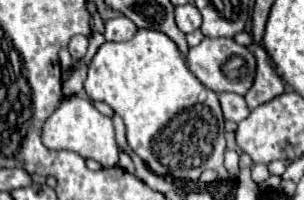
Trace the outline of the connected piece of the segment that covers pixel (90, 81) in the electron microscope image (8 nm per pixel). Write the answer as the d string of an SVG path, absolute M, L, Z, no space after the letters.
M138 29L130 41L106 41L88 65L84 89L90 99L108 103L122 117L128 147L156 175L198 181L202 171L214 169L228 179L224 169L224 117L218 97L192 75L168 35Z

